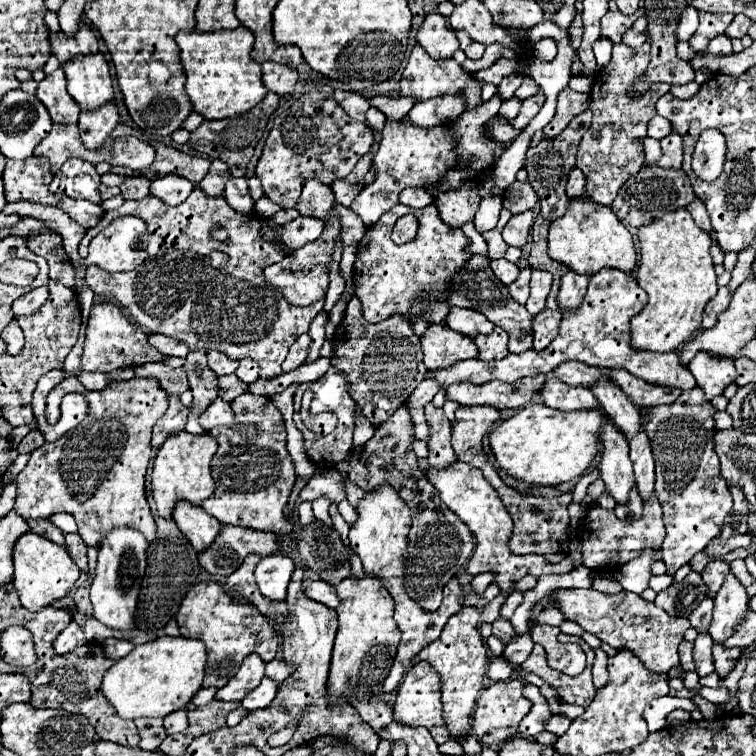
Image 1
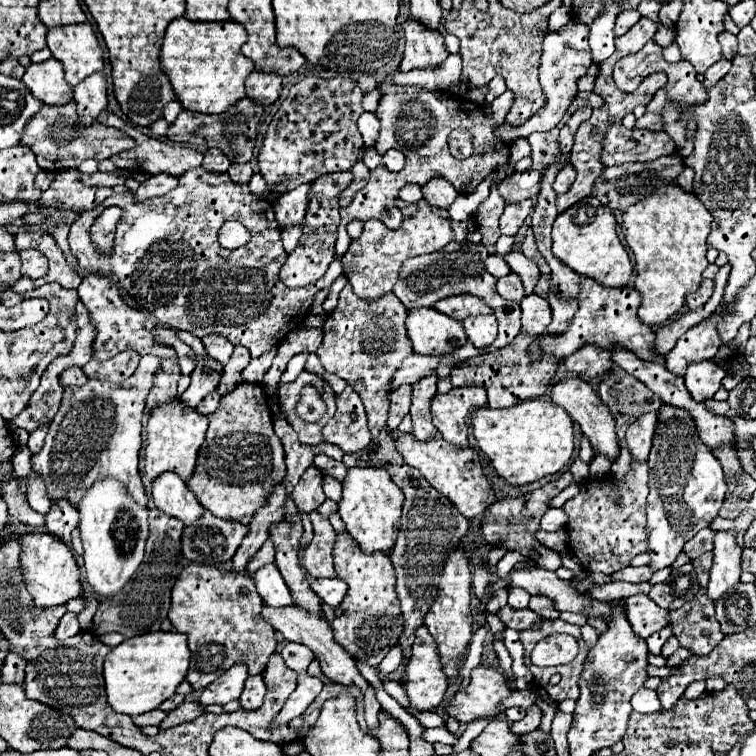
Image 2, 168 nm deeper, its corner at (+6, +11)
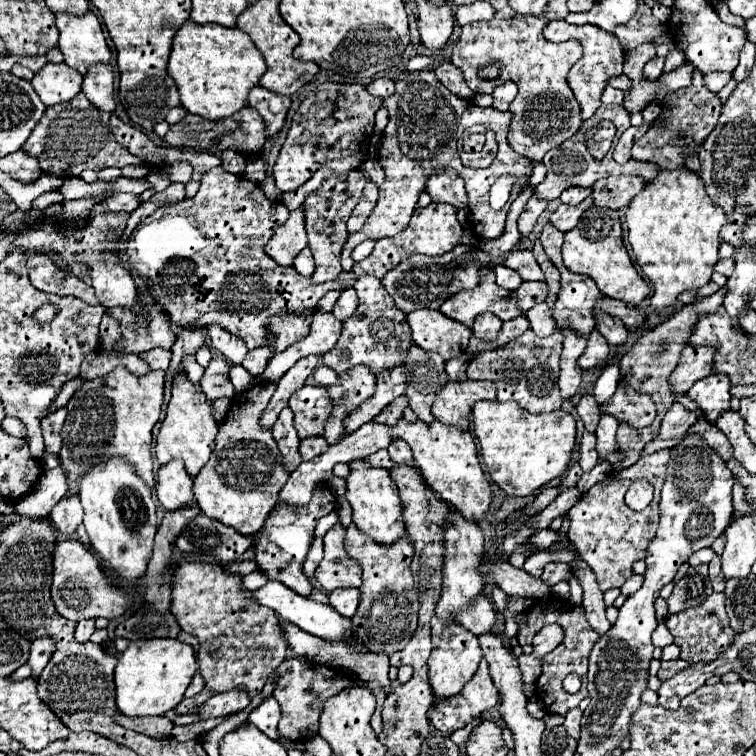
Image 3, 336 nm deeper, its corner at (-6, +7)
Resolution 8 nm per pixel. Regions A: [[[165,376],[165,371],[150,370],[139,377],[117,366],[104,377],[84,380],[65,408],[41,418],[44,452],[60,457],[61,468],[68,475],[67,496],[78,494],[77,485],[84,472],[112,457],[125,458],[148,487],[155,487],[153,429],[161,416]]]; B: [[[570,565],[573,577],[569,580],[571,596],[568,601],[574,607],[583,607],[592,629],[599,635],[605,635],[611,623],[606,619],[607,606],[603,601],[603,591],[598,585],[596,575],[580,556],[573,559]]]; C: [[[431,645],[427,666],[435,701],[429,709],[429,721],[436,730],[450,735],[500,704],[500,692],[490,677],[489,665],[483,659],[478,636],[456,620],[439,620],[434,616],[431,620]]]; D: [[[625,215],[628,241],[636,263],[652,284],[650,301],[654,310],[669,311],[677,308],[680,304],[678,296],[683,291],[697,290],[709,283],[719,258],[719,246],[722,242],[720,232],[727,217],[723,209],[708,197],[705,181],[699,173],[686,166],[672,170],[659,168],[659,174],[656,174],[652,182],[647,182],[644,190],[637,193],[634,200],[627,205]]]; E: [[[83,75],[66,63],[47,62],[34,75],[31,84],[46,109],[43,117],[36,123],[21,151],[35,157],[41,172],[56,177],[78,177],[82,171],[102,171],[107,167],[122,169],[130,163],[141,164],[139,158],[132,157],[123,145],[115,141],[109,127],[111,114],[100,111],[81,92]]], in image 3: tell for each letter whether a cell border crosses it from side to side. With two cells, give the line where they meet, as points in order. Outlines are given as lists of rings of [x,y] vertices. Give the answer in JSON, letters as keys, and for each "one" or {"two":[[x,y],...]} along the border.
{"A":{"two":[[65,407],[65,418],[60,429],[62,443],[58,452],[59,455]]},"B":{"two":[[573,576],[582,590],[581,605]]},"C":{"two":[[482,658],[477,664],[473,675],[455,695],[435,700]]},"D":"one","E":{"two":[[80,92],[67,101],[47,106]]}}

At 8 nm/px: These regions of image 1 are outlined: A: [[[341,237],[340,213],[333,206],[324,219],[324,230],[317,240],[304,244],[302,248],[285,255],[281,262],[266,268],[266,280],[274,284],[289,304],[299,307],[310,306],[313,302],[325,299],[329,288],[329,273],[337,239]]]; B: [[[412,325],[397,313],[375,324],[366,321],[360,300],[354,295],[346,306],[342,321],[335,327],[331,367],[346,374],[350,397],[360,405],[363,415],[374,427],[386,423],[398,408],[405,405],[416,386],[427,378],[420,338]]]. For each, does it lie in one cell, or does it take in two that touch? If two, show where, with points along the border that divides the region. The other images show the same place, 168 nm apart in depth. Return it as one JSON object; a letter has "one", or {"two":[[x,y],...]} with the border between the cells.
{"A":"one","B":"one"}

